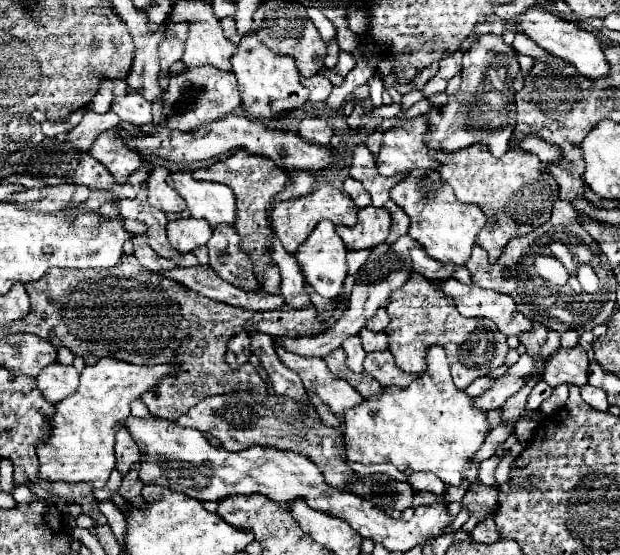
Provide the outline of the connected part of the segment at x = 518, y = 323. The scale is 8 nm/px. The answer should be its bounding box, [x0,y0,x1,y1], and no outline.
[443,278,533,336]

